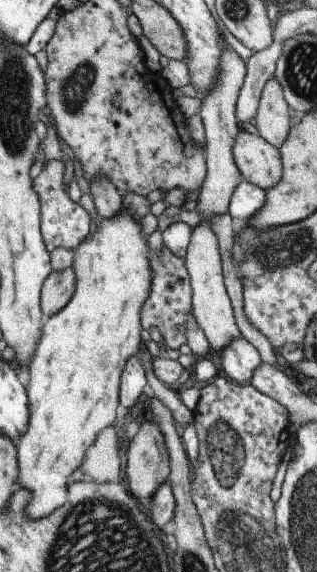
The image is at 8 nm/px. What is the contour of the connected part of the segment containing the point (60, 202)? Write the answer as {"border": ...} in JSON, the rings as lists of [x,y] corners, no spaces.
{"border":[[[50,160],[43,165],[41,173],[33,179],[33,189],[41,201],[41,235],[45,247],[52,252],[56,247],[76,249],[77,245],[89,235],[91,216],[77,202],[74,202],[64,184],[64,160]]]}

